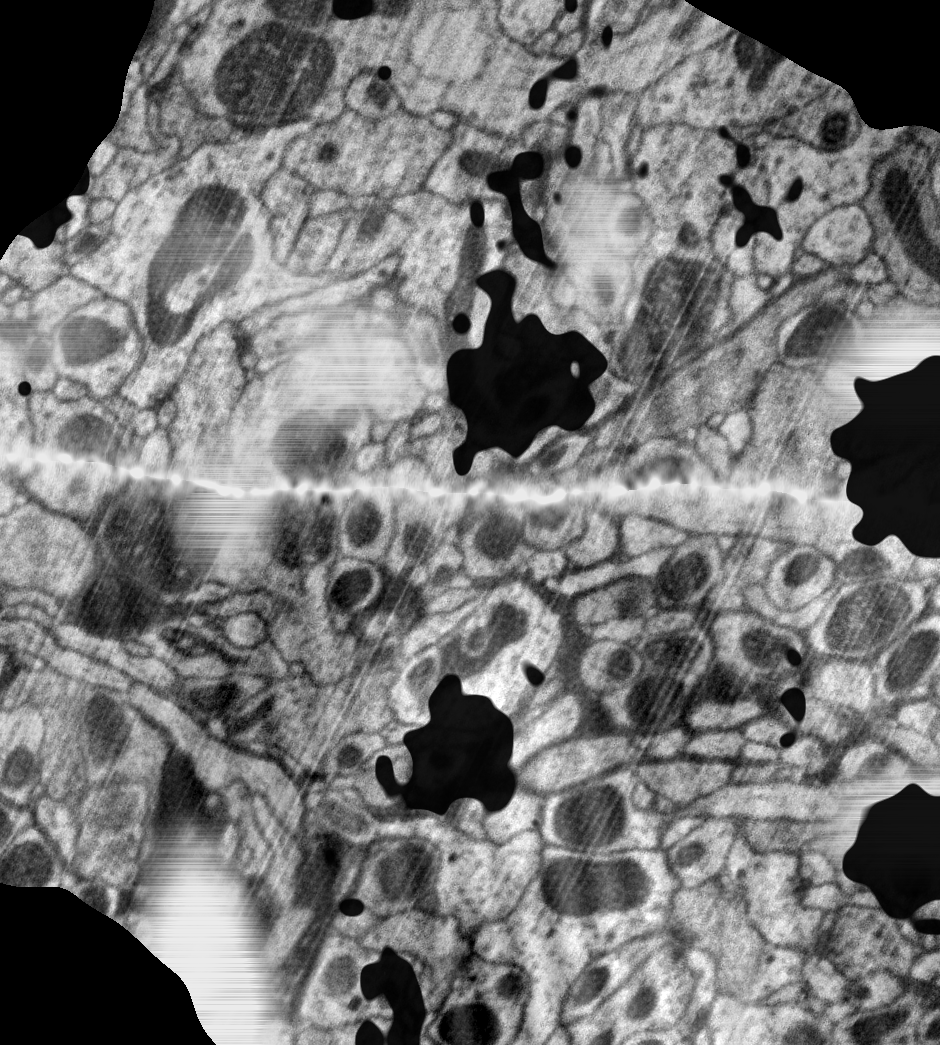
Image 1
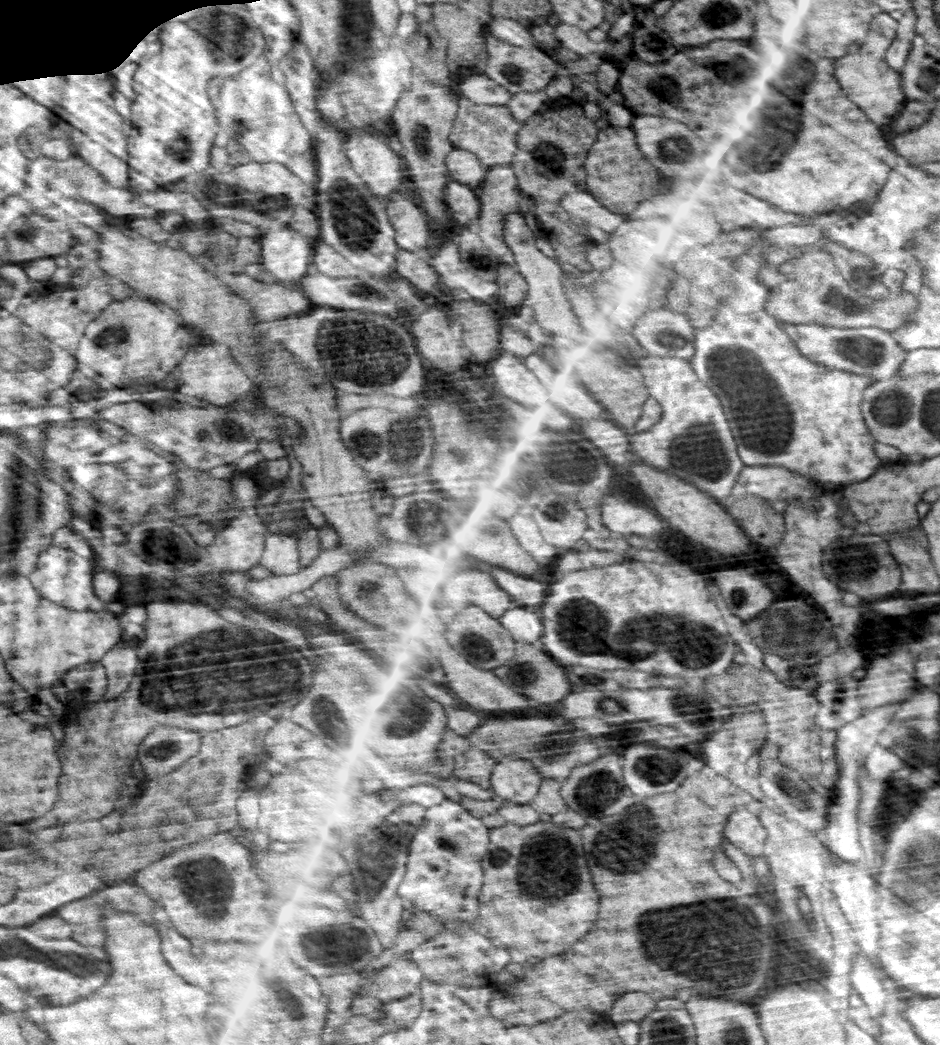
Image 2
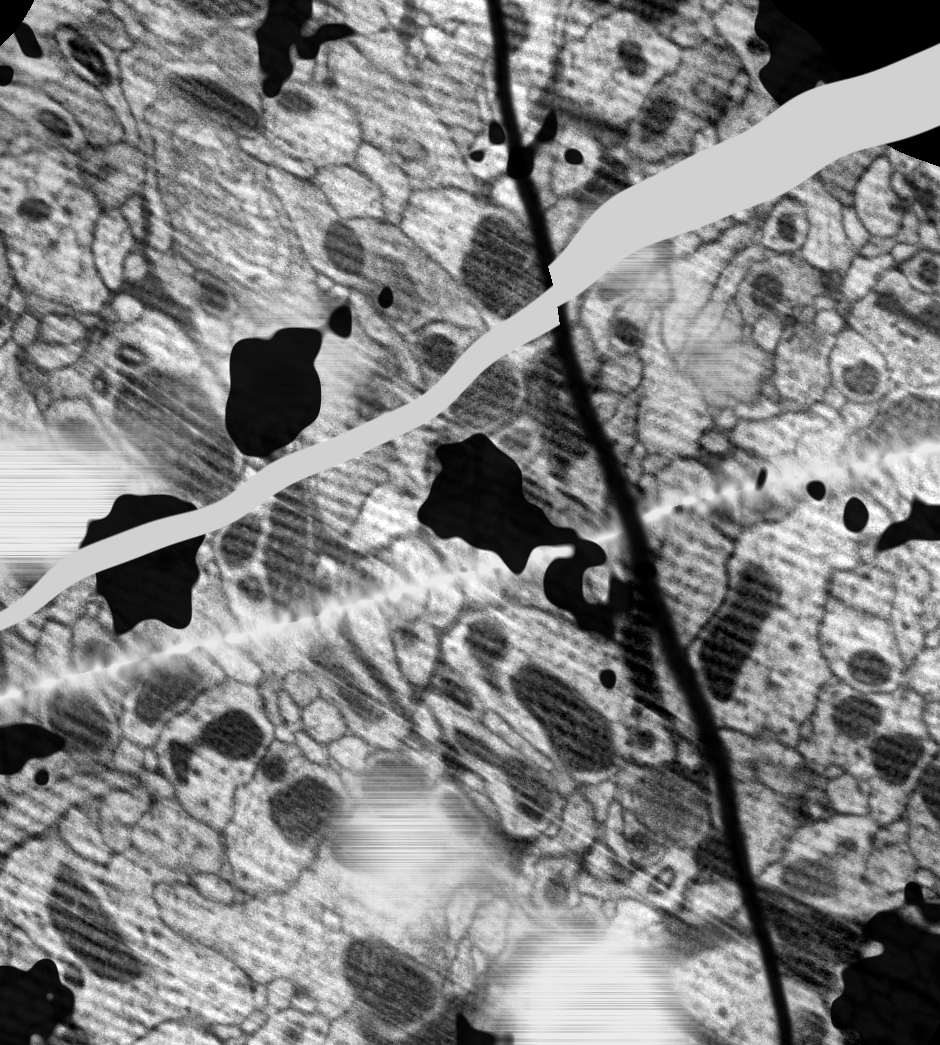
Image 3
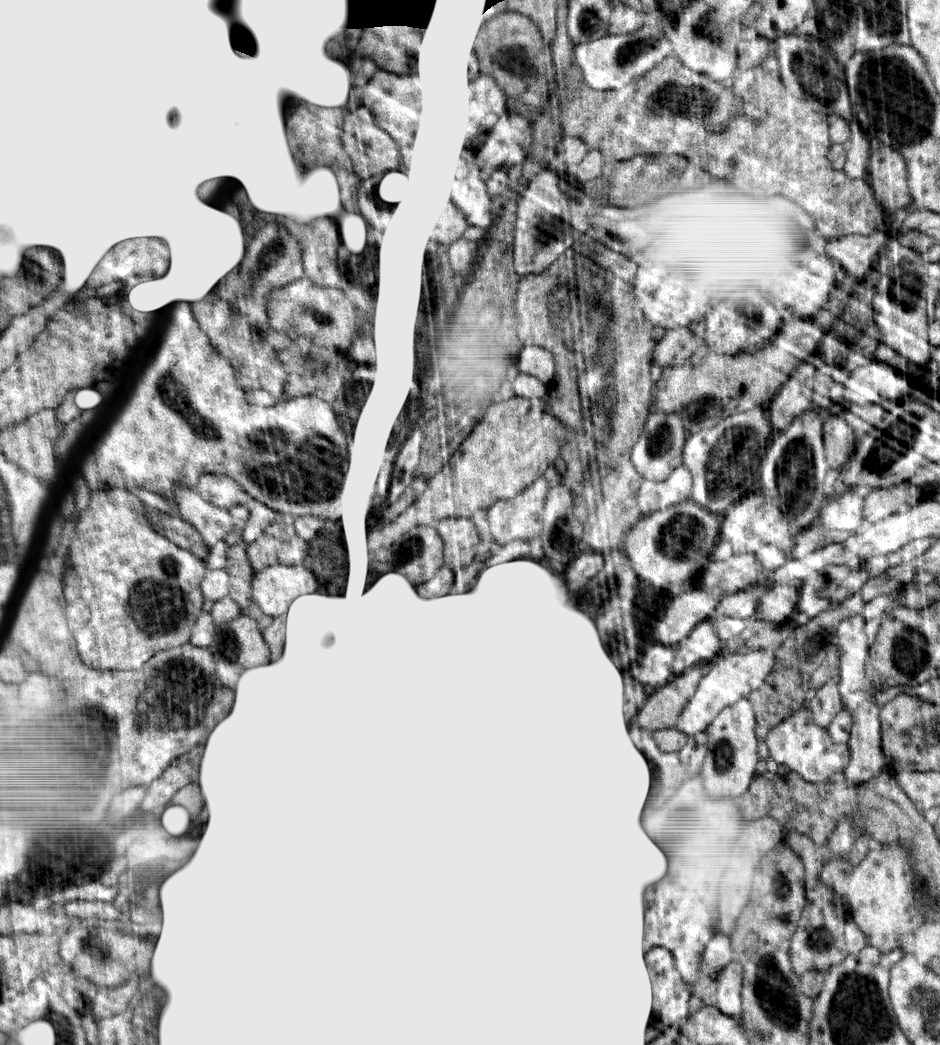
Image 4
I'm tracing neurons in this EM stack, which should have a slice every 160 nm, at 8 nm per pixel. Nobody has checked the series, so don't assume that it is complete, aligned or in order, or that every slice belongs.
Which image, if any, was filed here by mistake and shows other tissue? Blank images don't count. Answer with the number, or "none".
none

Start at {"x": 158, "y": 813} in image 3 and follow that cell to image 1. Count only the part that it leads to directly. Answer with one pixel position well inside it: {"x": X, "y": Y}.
{"x": 286, "y": 331}

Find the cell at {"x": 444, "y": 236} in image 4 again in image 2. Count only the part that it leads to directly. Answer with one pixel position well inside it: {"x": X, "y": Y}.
{"x": 120, "y": 665}

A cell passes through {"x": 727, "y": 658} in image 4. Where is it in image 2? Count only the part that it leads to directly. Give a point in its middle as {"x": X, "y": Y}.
{"x": 555, "y": 314}

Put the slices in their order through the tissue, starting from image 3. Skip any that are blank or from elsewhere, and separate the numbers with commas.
3, 2, 1, 4

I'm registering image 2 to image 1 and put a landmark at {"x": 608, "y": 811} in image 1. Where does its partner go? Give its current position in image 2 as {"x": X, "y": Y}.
{"x": 685, "y": 432}

